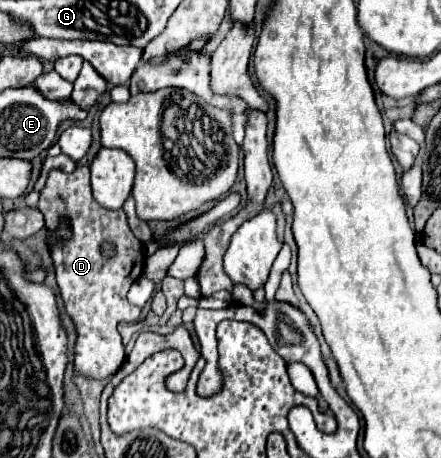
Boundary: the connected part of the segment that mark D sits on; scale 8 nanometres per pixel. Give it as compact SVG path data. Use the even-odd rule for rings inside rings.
M76 167L72 173L52 169L44 189L40 191L38 209L46 217L46 227L56 227L60 215L68 215L72 219L72 243L60 251L60 257L52 253L52 259L56 265L56 279L66 313L76 327L74 373L88 379L108 379L124 363L124 345L116 327L120 321L134 323L140 315L140 307L130 305L126 293L144 269L142 241L136 239L130 231L124 211L100 209L92 197L88 167ZM102 213L110 213L108 223L102 223ZM104 241L114 245L114 255L106 257L102 253Z

